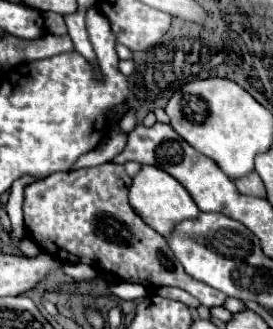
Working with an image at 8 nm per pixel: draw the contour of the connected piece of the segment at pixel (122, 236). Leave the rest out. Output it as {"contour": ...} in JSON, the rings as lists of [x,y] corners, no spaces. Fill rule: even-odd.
{"contour":[[[102,163],[96,167],[82,167],[76,171],[66,171],[58,175],[50,175],[42,181],[34,181],[24,187],[24,225],[28,231],[28,237],[38,243],[38,247],[48,253],[52,259],[56,259],[60,265],[68,263],[86,263],[100,273],[114,275],[120,281],[132,281],[140,283],[148,289],[156,289],[162,285],[174,285],[190,295],[194,295],[202,305],[222,305],[226,295],[218,289],[212,289],[210,285],[190,279],[186,275],[182,263],[178,263],[176,255],[166,247],[166,239],[158,235],[150,225],[146,225],[130,207],[128,203],[128,189],[130,189],[132,177],[128,177],[124,165],[116,163]]]}

